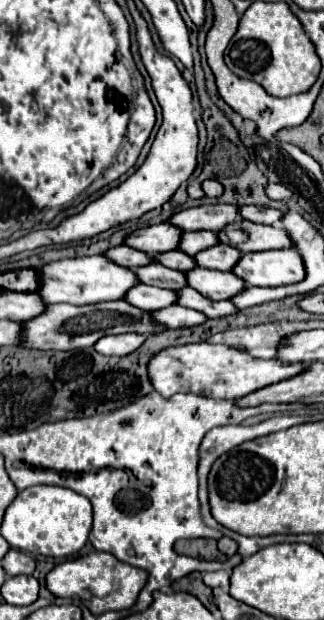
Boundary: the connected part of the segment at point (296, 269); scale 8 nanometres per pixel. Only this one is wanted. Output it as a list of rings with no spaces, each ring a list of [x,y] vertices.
[[[272,249],[260,253],[244,253],[234,273],[256,287],[280,287],[300,283],[306,277],[304,261],[296,249]]]

